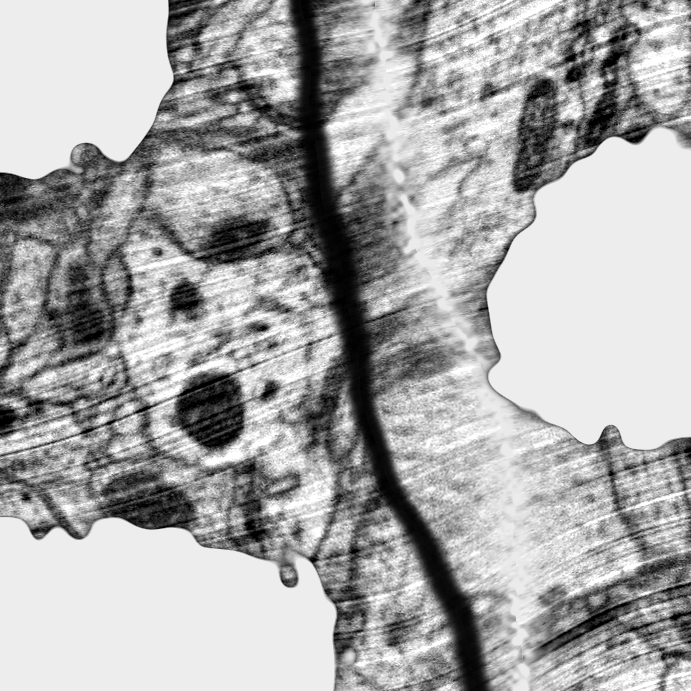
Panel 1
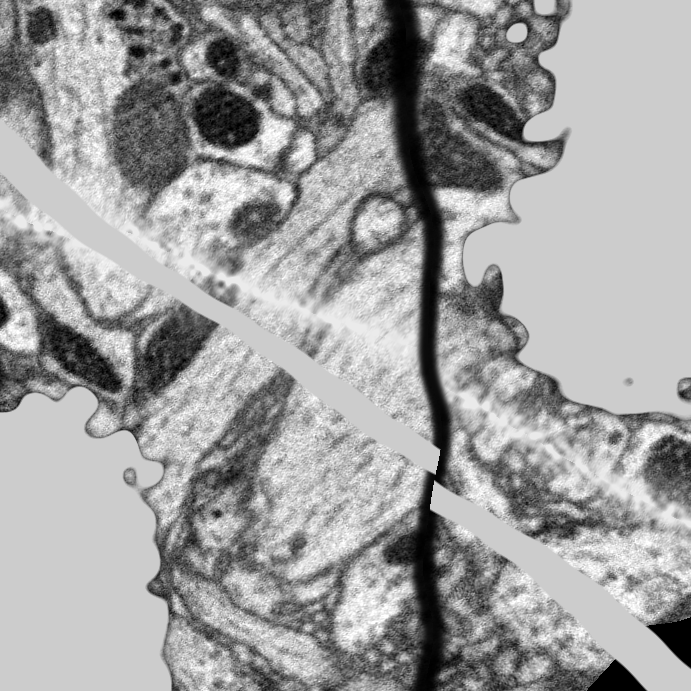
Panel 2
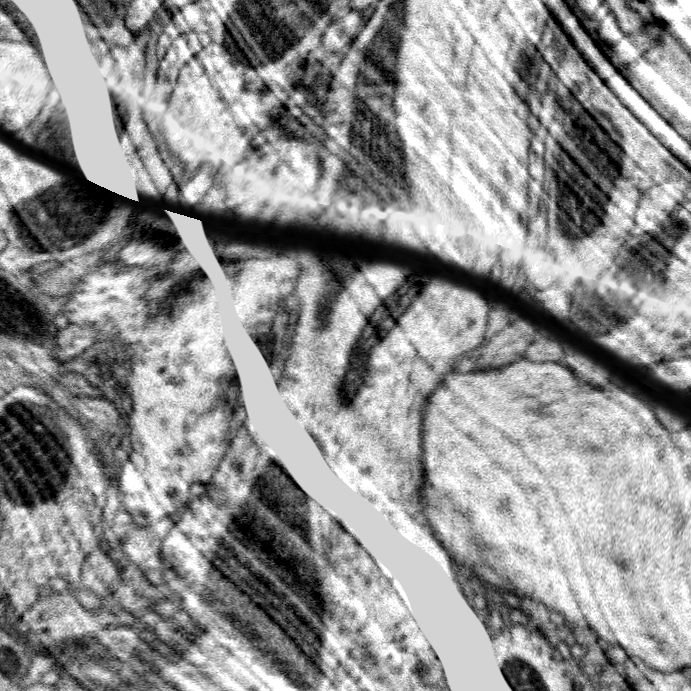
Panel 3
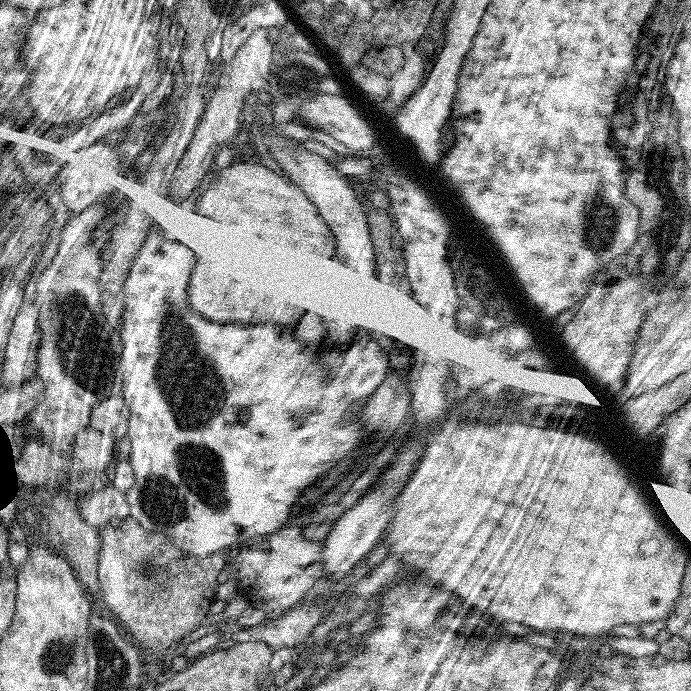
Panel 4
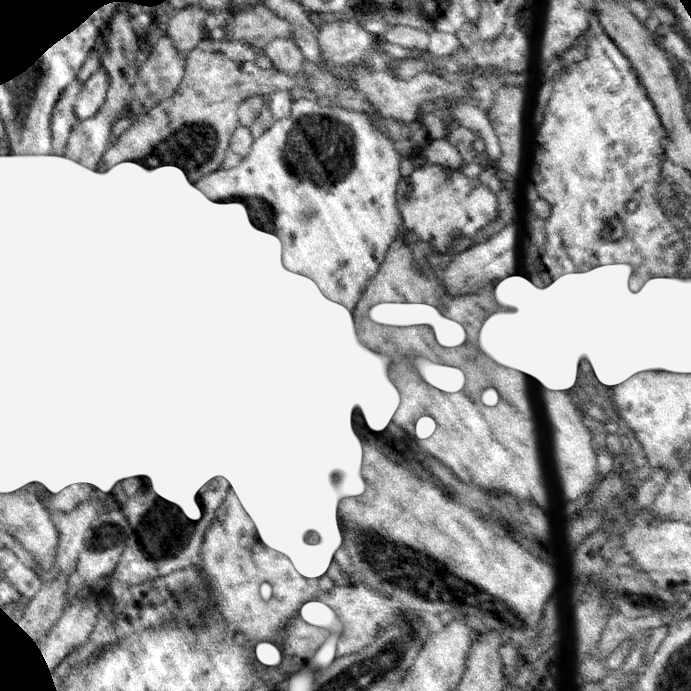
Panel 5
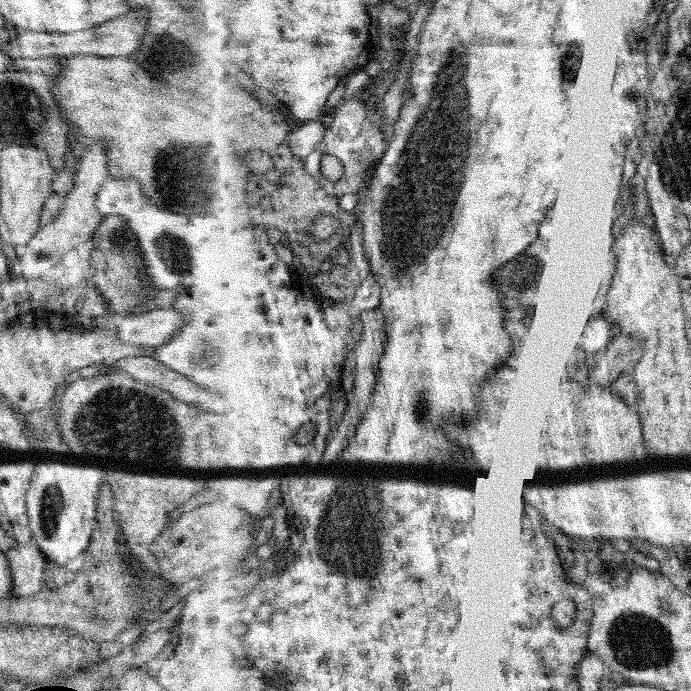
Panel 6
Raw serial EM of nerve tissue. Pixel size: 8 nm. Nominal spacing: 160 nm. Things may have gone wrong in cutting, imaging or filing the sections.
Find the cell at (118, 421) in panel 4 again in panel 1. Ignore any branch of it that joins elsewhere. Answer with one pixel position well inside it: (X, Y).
(65, 384)

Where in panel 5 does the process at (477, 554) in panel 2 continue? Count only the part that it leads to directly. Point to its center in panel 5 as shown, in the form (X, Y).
(501, 256)

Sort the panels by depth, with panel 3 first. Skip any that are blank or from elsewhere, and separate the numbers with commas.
3, 6, 1, 4, 5, 2

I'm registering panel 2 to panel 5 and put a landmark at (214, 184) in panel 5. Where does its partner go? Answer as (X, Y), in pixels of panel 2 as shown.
(519, 151)

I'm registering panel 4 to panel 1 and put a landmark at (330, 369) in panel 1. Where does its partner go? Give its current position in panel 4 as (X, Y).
(345, 463)

